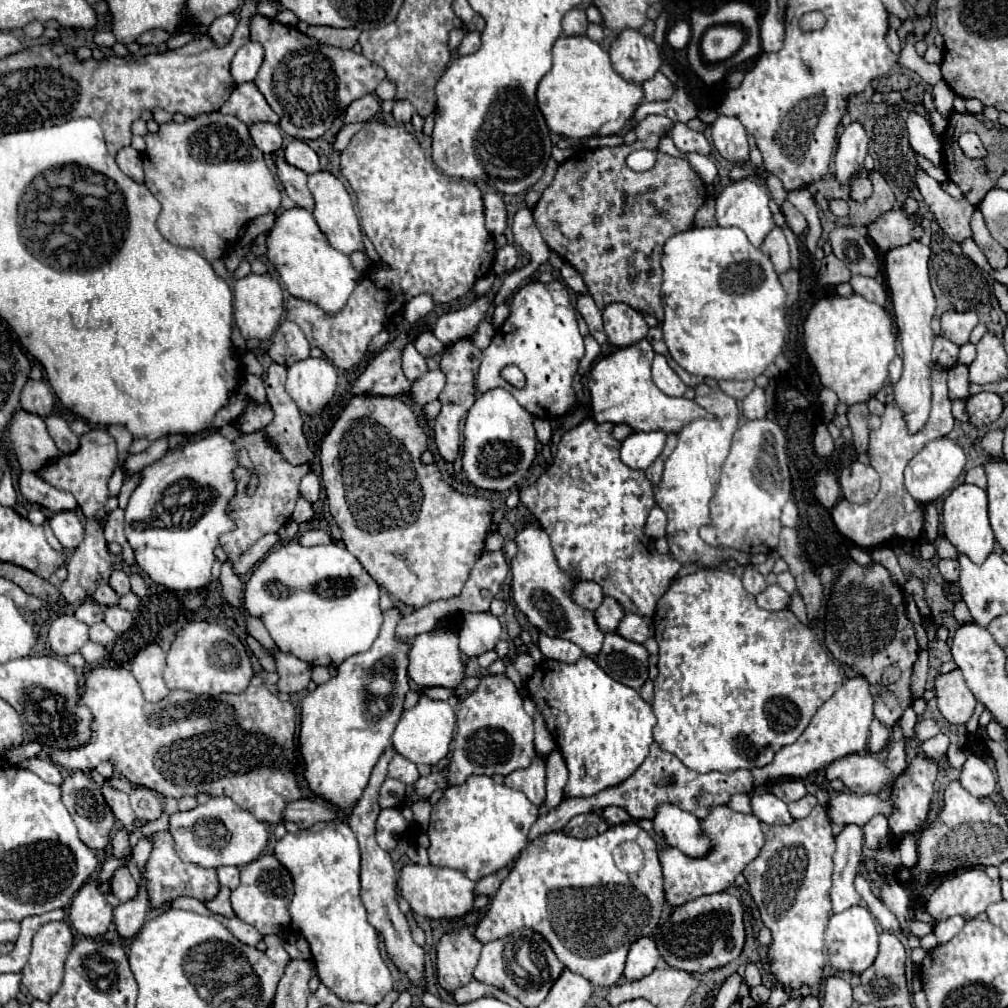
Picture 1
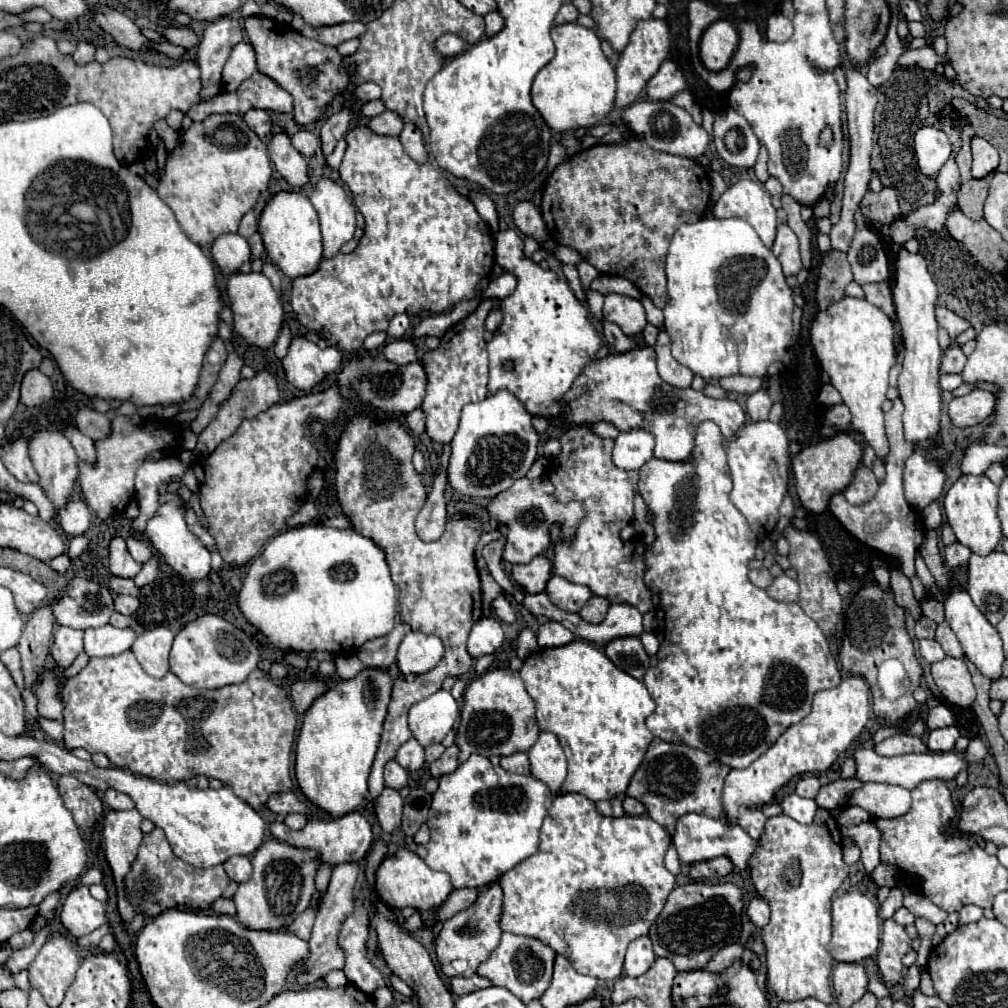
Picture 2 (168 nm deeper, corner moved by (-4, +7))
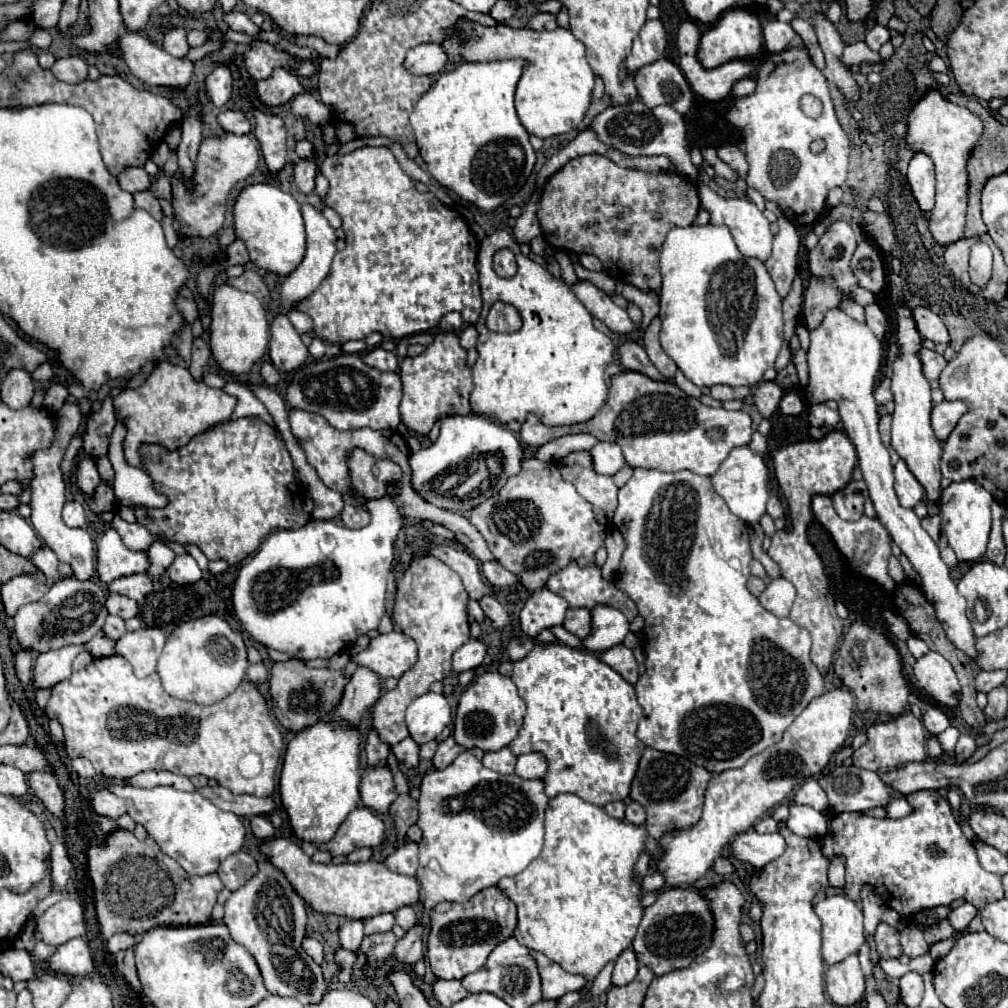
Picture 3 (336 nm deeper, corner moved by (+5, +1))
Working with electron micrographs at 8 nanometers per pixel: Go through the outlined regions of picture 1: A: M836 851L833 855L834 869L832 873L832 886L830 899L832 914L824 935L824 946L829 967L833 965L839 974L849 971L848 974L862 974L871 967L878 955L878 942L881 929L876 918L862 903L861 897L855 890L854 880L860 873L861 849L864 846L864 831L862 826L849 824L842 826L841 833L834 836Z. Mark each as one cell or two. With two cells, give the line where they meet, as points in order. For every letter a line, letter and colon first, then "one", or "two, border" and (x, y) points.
A: two, border (861, 903), (846, 909), (832, 914)

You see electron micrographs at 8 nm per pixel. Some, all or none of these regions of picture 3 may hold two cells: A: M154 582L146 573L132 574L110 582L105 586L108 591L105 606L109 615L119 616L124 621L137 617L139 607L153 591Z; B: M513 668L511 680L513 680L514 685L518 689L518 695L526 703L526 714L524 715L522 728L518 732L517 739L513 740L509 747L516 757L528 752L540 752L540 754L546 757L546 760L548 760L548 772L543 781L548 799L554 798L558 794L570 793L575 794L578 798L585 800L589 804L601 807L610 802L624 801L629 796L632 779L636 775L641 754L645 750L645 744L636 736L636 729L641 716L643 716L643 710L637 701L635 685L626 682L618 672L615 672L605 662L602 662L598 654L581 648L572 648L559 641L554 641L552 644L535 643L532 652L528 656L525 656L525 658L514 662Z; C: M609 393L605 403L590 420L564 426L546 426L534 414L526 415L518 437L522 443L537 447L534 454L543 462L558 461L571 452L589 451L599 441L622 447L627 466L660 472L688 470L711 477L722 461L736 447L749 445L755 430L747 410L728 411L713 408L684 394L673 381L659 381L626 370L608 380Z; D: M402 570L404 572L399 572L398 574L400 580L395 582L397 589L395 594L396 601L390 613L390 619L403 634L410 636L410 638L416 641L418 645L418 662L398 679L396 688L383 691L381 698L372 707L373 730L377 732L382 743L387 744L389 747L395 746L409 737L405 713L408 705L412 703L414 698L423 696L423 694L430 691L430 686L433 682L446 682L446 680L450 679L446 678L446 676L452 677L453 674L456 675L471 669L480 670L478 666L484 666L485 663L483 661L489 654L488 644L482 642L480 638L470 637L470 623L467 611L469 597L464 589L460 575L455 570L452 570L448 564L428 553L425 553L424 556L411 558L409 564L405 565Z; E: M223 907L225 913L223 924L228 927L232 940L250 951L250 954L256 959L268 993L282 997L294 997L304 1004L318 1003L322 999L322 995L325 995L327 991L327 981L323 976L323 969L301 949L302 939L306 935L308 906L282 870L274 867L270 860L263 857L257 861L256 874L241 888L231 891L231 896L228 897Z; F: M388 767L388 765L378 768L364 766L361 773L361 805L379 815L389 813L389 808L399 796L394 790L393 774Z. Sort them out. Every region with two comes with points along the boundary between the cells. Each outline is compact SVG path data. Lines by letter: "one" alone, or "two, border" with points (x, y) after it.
A: two, border (108, 592), (120, 593), (131, 597), (139, 606)
B: one
C: two, border (599, 440), (586, 432), (572, 432), (555, 437), (537, 447)
D: two, border (470, 639), (453, 653), (451, 657), (453, 673)
E: one
F: one

